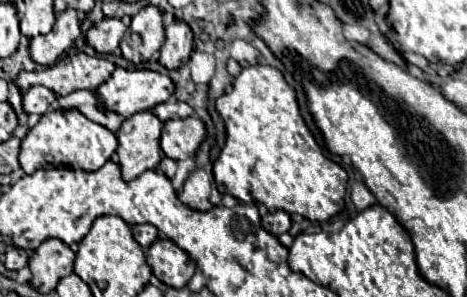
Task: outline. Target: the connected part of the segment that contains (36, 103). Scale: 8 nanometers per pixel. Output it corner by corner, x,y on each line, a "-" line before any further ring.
30,87
22,95
24,113
28,113
28,115
32,115
32,113
44,115
44,113
48,113
52,109
54,99
56,99
56,95
52,91
48,91
46,87

